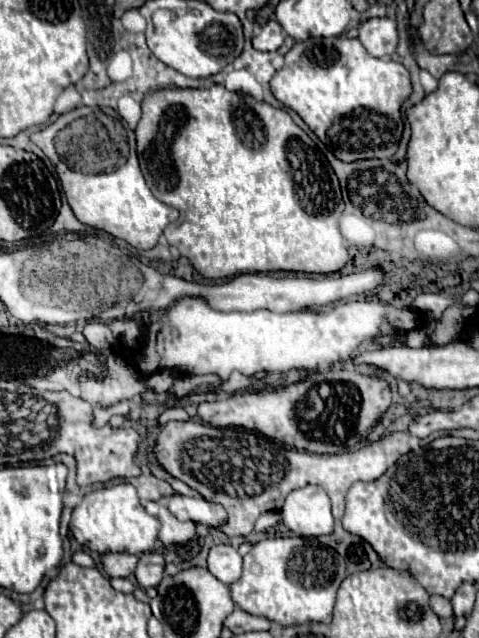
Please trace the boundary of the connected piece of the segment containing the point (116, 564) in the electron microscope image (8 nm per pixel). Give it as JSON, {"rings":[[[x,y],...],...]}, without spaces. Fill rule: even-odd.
{"rings":[[[105,554],[103,568],[111,578],[129,578],[137,568],[139,556],[133,554]]]}

